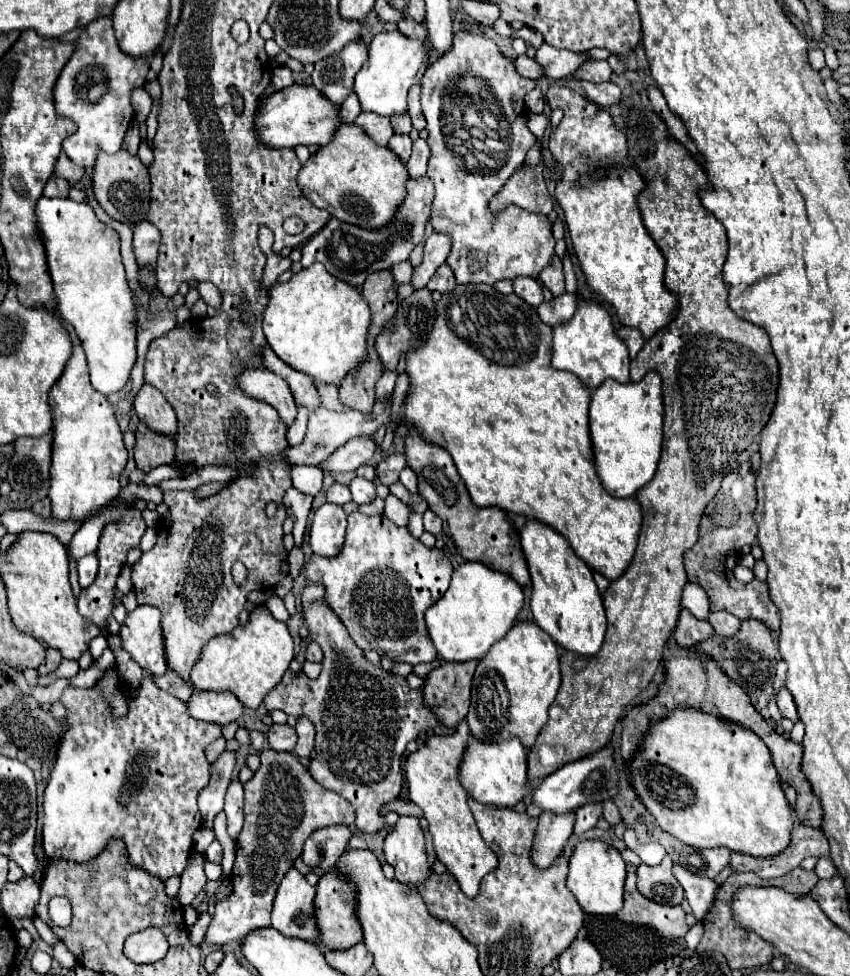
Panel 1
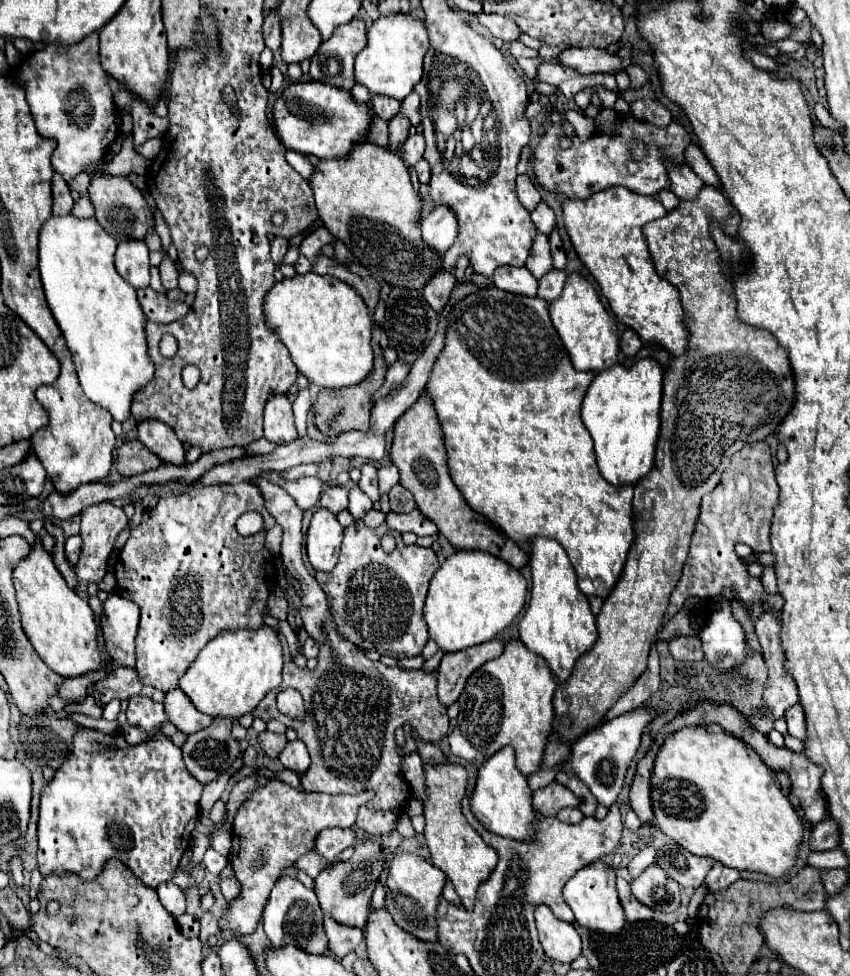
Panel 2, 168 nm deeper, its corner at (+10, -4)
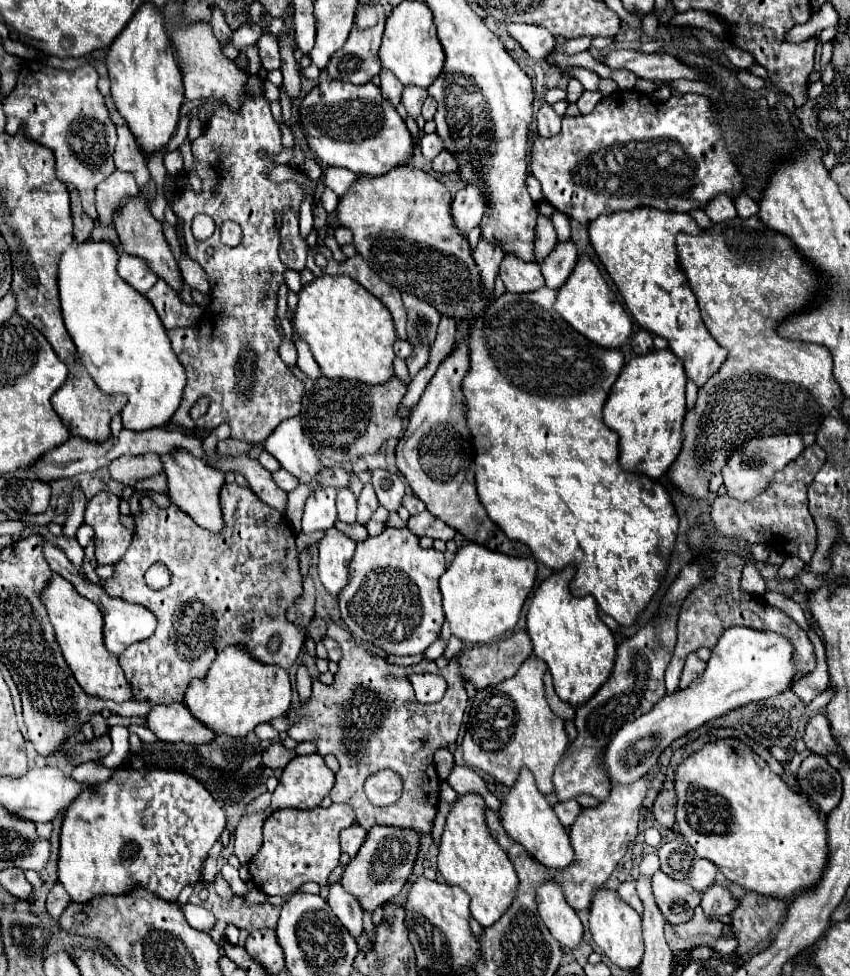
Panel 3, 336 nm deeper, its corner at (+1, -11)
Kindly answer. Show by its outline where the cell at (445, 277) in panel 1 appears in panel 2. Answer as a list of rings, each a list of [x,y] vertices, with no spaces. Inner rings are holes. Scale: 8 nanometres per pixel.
[[[438,270],[438,274],[424,286],[424,298],[436,312],[440,312],[446,306],[448,296],[454,286],[456,286],[454,274]]]

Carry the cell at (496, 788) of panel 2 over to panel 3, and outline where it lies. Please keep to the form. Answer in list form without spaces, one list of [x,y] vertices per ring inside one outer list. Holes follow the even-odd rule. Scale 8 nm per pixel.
[[[523,769],[517,783],[505,793],[505,799],[501,805],[501,823],[513,841],[521,843],[529,855],[533,855],[539,863],[543,863],[547,867],[565,869],[575,859],[575,853],[573,853],[565,827],[557,819],[547,797],[537,789],[533,773],[529,769]]]

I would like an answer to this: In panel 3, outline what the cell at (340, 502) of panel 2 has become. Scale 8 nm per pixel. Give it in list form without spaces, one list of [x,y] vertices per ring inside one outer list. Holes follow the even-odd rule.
[[[339,489],[337,511],[339,511],[339,521],[343,521],[343,523],[355,523],[355,517],[357,517],[357,499],[355,499],[355,495],[349,489]]]

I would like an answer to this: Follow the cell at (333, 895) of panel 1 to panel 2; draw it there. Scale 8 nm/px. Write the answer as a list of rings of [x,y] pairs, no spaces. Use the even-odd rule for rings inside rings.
[[[370,840],[356,844],[350,860],[336,862],[336,864],[324,868],[314,878],[314,892],[318,896],[318,902],[320,902],[324,916],[330,916],[336,922],[342,922],[346,926],[364,928],[368,912],[370,912],[370,896],[374,892],[374,886],[380,878],[382,868],[384,868],[382,850],[376,842],[370,842]]]

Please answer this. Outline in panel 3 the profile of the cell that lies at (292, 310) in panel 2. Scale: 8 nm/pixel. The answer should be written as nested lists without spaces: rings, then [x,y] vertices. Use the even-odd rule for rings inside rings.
[[[347,275],[317,277],[313,283],[305,285],[299,291],[295,329],[309,343],[311,353],[313,353],[315,361],[319,363],[321,373],[329,379],[345,377],[345,379],[355,379],[361,383],[377,385],[377,383],[387,383],[393,377],[393,361],[395,361],[393,343],[397,341],[393,317],[391,317],[389,309],[375,295],[371,295],[365,287],[361,287],[355,279],[351,279]]]

